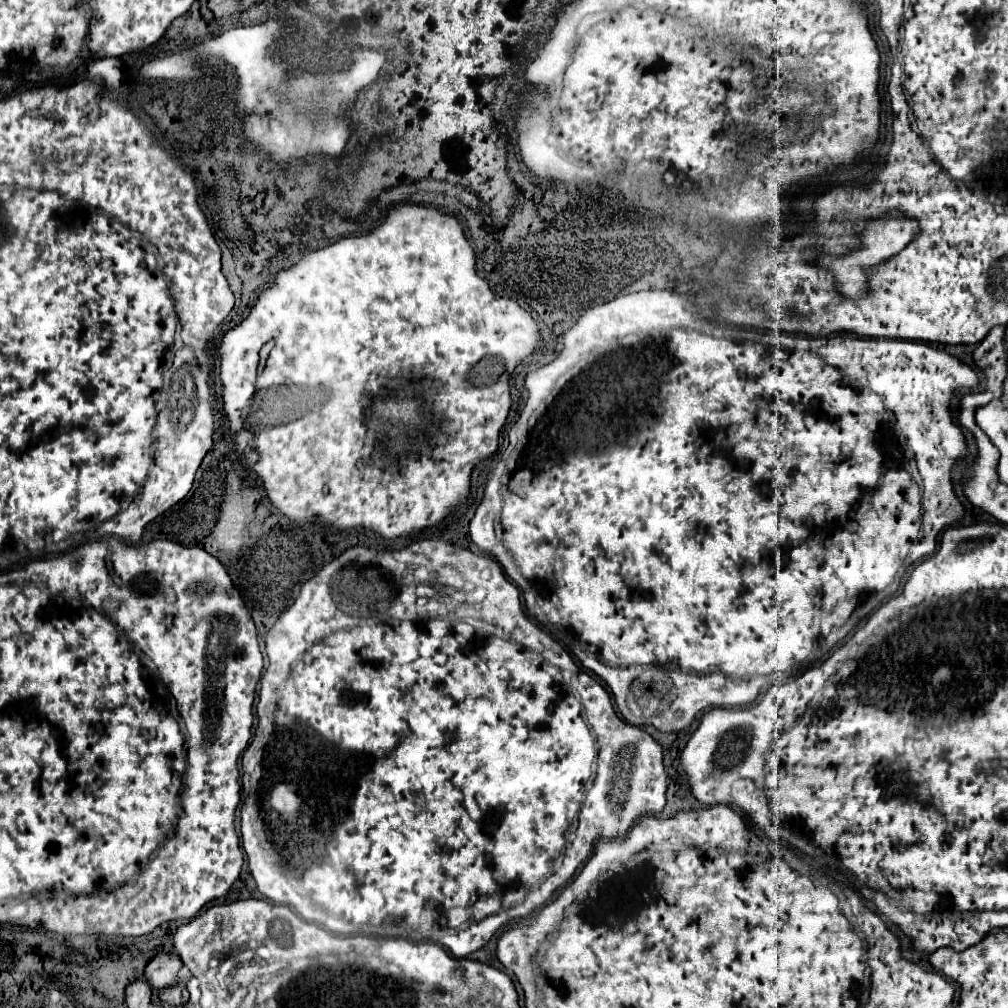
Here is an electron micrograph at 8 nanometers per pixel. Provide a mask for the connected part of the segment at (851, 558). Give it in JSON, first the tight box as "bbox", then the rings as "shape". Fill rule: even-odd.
{"bbox":[470,289,978,733],"shape":[[[652,289],[652,291],[628,293],[604,305],[588,309],[578,319],[578,323],[572,329],[568,329],[568,333],[564,335],[562,353],[552,363],[528,373],[526,377],[526,389],[530,391],[528,405],[526,405],[528,411],[532,407],[536,409],[548,397],[556,379],[564,371],[572,369],[590,351],[598,347],[608,347],[630,333],[650,333],[650,331],[668,331],[668,329],[672,329],[668,335],[660,335],[644,343],[642,340],[642,343],[612,349],[596,357],[594,361],[586,361],[576,373],[570,371],[568,375],[564,375],[564,385],[560,387],[558,393],[554,393],[554,399],[548,399],[550,403],[546,403],[544,411],[542,413],[532,411],[526,423],[518,425],[524,431],[518,435],[526,437],[526,447],[520,455],[520,465],[527,465],[530,469],[536,469],[538,473],[532,471],[532,479],[508,479],[508,481],[502,479],[500,495],[504,503],[500,505],[500,521],[496,521],[498,517],[496,513],[492,513],[492,509],[478,507],[474,519],[470,521],[470,537],[480,551],[496,557],[496,561],[504,567],[504,573],[520,589],[524,587],[522,593],[529,616],[544,627],[548,627],[548,631],[566,649],[572,649],[572,653],[582,661],[586,669],[594,671],[612,689],[614,701],[622,717],[630,725],[638,725],[638,727],[654,725],[658,731],[670,733],[670,731],[686,729],[700,711],[714,709],[714,707],[744,707],[754,703],[754,699],[758,697],[758,691],[762,689],[762,681],[756,677],[744,677],[744,675],[770,675],[776,671],[790,673],[794,665],[798,667],[804,661],[812,663],[814,657],[822,657],[822,653],[826,653],[830,647],[836,645],[838,640],[841,641],[846,637],[845,628],[842,627],[848,625],[856,609],[860,611],[868,609],[866,613],[876,609],[882,603],[882,599],[888,595],[888,591],[884,589],[894,581],[896,573],[904,565],[910,565],[934,553],[938,533],[958,523],[966,513],[964,505],[954,493],[954,483],[950,473],[956,467],[956,463],[966,457],[968,447],[966,447],[966,437],[962,429],[952,421],[950,405],[954,395],[960,389],[970,391],[978,387],[978,375],[960,359],[944,351],[938,351],[934,347],[928,347],[926,343],[920,343],[920,341],[874,339],[874,337],[870,339],[870,337],[846,335],[846,339],[840,337],[830,341],[830,355],[828,355],[830,363],[828,363],[826,359],[822,359],[824,337],[804,337],[800,339],[800,347],[786,349],[786,351],[780,345],[770,347],[764,343],[740,343],[724,337],[712,337],[712,335],[726,335],[720,331],[730,331],[732,327],[704,319],[698,313],[696,305],[690,303],[688,295]],[[804,345],[810,345],[810,349],[806,351]],[[754,405],[772,407],[772,419],[768,419],[768,425],[766,421],[762,423],[756,421],[758,409],[752,409]],[[742,423],[748,423],[750,429],[740,435],[736,431],[740,431],[738,427]],[[792,491],[800,493],[800,501],[794,499],[796,493]],[[608,665],[610,667],[624,665],[624,667],[608,669]]]}

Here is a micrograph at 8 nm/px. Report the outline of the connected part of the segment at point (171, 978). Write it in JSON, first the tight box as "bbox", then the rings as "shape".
{"bbox":[144,951,182,991],"shape":[[[174,951],[160,953],[146,965],[144,977],[146,977],[146,981],[150,983],[152,989],[160,991],[168,985],[176,985],[176,981],[178,981],[176,973],[178,973],[180,967],[182,967],[182,961]]]}

